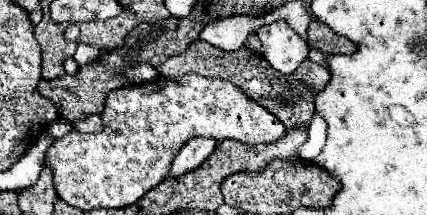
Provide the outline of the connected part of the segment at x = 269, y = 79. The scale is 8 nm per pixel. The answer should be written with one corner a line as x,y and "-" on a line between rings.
202,40
192,42
180,56
168,58
156,70
158,70
158,74
164,74
164,78
180,78
184,74
196,72
196,74
208,76
208,78
212,76
212,78
220,78
220,80
230,80
248,98
252,98
254,102
264,106
268,112
272,112
286,128
298,128
298,126
310,124
310,118
314,114
314,98
330,82
330,72
310,60
304,60
294,74
280,74
278,70
274,70
268,64
268,60
264,56
250,52
248,48
240,48
236,52
226,52
226,50
210,46
208,42
202,42

